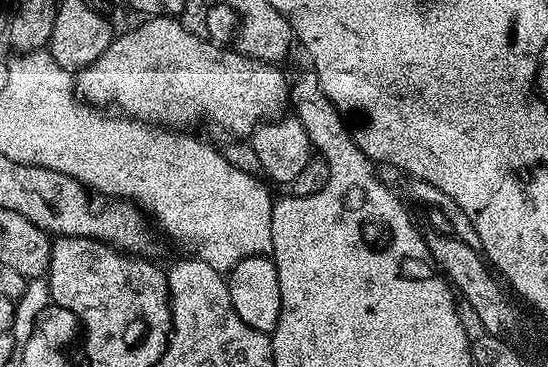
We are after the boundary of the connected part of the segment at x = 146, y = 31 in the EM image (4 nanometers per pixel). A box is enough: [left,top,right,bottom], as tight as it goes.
[75,17,291,137]

